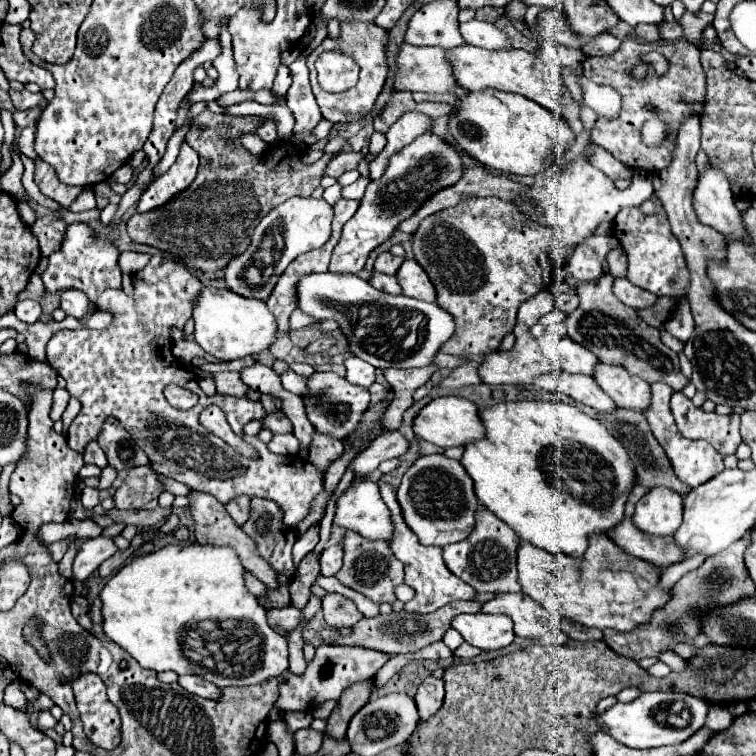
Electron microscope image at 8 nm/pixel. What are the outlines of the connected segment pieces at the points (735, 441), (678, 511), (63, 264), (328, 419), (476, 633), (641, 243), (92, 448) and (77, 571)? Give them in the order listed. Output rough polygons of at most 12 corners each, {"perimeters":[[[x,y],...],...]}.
{"perimeters":[[[682,392],[670,408],[678,430],[736,454],[740,416],[696,408]],[[652,488],[632,522],[650,536],[672,536],[682,524],[682,496]],[[74,222],[48,260],[46,292],[90,302],[122,288],[118,250]],[[334,372],[308,378],[306,416],[346,440],[370,404],[366,388]],[[460,614],[452,620],[468,644],[494,652],[514,642],[504,614]],[[622,208],[612,234],[628,280],[656,296],[688,292],[688,266],[664,208]],[[90,442],[84,452],[84,462],[102,470],[108,466],[98,442]],[[112,538],[84,540],[74,558],[74,580],[86,580],[118,548]]]}

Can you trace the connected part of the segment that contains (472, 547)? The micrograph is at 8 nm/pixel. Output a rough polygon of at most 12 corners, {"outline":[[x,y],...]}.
{"outline":[[484,508],[472,534],[444,546],[476,592],[520,592],[520,538]]}

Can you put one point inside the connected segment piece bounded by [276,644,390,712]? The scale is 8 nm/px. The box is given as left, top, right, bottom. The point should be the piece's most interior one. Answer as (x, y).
(334, 668)

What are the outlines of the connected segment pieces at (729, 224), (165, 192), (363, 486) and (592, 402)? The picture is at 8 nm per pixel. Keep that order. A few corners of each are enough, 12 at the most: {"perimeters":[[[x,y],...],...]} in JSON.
{"perimeters":[[[708,166],[694,190],[698,220],[728,240],[746,240],[730,184]],[[184,142],[174,166],[140,196],[138,212],[168,204],[198,172],[198,154]],[[356,482],[338,500],[334,524],[390,542],[392,514],[378,484]],[[544,374],[536,386],[598,412],[616,408],[592,376]]]}

